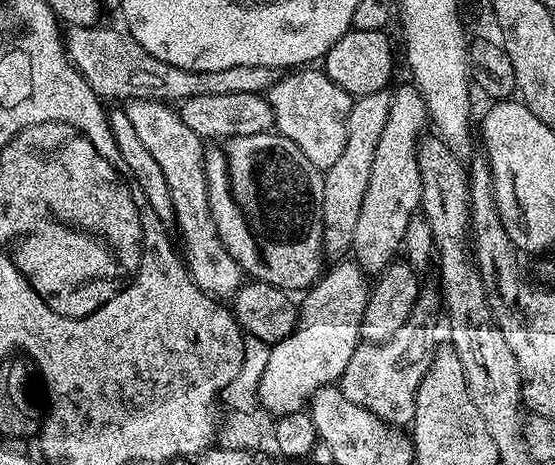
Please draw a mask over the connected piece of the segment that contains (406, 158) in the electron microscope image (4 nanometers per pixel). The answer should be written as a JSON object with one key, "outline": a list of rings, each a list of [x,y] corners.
{"outline":[[[407,84],[392,93],[390,115],[386,115],[386,127],[378,138],[378,147],[374,147],[370,187],[366,187],[366,199],[362,199],[362,212],[358,214],[358,227],[354,230],[350,253],[368,275],[379,275],[392,264],[401,252],[410,219],[421,208],[422,177],[419,174],[416,142],[429,124],[428,107],[415,84]]]}

